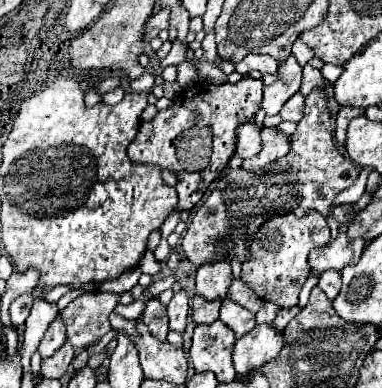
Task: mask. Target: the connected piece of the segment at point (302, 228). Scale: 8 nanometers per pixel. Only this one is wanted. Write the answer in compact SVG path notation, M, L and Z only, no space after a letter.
M307 211L303 217L287 215L271 215L259 231L251 237L249 257L241 263L241 279L267 301L277 303L279 307L297 305L299 291L309 275L307 255L311 249L325 245L331 239L331 231L327 219L317 211Z

